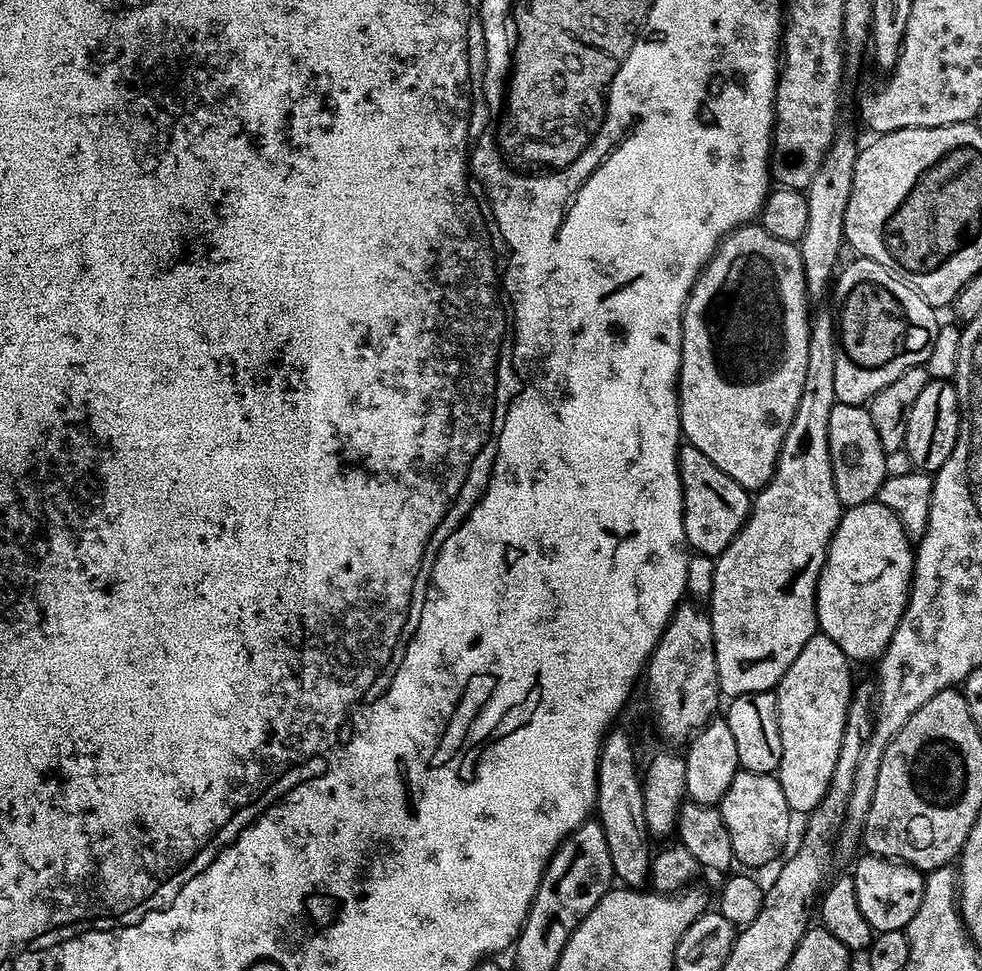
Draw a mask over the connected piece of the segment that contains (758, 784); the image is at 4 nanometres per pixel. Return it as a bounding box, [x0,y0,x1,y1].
[719,772,793,869]

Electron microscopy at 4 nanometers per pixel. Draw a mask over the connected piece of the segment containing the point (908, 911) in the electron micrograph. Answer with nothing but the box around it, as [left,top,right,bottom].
[851,854,925,933]

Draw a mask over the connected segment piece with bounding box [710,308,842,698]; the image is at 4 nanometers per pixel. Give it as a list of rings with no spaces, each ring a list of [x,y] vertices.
[[[820,308],[811,315],[808,330],[808,353],[806,354],[806,382],[802,386],[802,398],[798,398],[798,410],[794,410],[794,422],[790,422],[790,430],[786,430],[786,438],[782,442],[782,450],[778,454],[778,462],[770,482],[765,488],[759,489],[752,500],[752,510],[748,513],[748,521],[738,530],[738,534],[726,546],[720,556],[715,557],[716,569],[714,570],[714,590],[710,597],[710,615],[712,629],[714,630],[714,650],[716,651],[716,665],[718,666],[718,682],[720,691],[725,697],[731,698],[742,694],[755,692],[771,692],[780,680],[790,670],[790,662],[802,654],[802,646],[810,642],[812,636],[817,635],[816,623],[816,587],[824,559],[828,553],[828,544],[842,515],[842,505],[838,494],[834,490],[834,474],[832,473],[832,459],[830,458],[830,438],[828,437],[828,423],[830,410],[838,402],[834,390],[834,362],[836,361],[836,322],[831,311]]]

